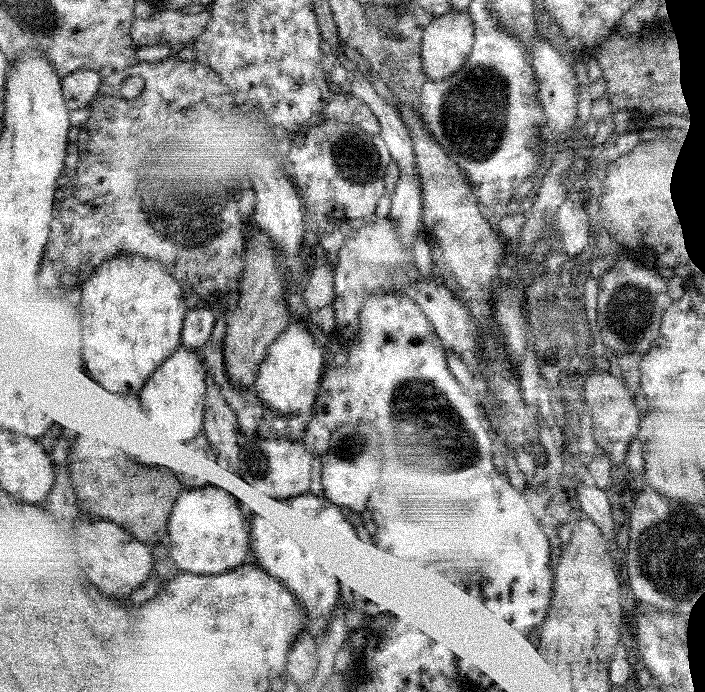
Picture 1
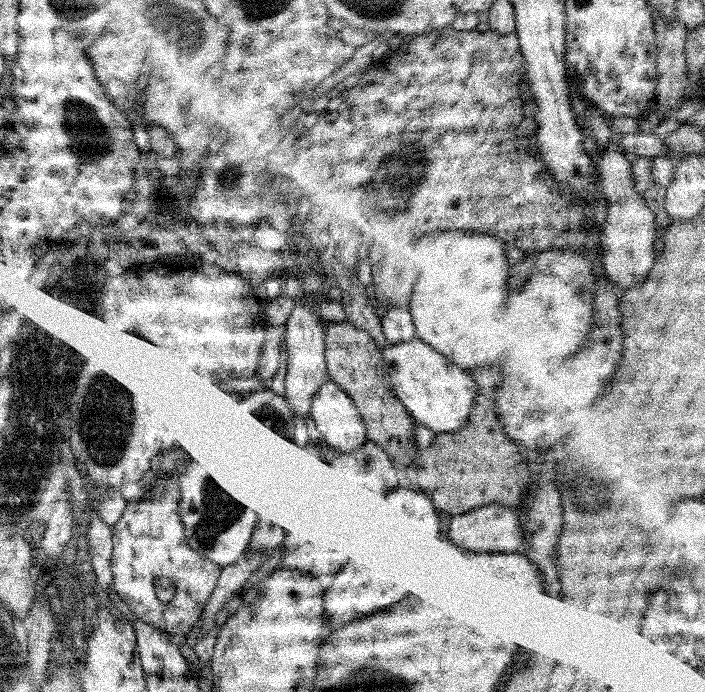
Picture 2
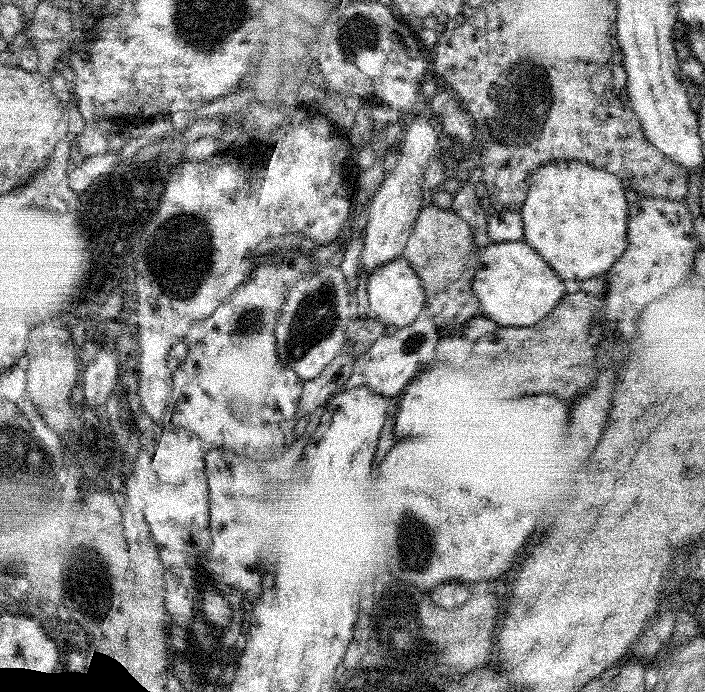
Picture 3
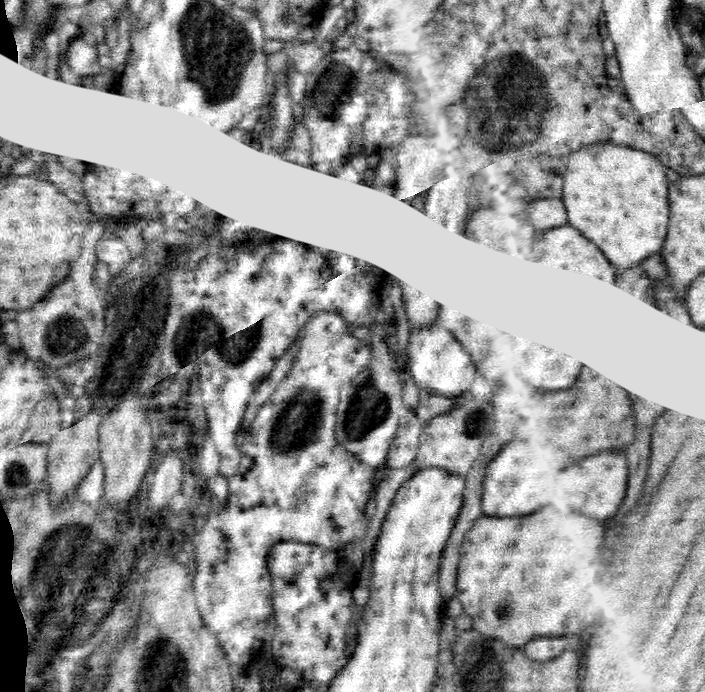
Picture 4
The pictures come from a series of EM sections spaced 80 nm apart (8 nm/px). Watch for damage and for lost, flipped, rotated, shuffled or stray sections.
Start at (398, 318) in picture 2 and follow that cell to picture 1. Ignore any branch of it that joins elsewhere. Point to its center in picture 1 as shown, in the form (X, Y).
(196, 327)

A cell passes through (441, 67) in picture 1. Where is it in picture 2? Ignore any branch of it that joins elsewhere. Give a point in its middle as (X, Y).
(118, 55)

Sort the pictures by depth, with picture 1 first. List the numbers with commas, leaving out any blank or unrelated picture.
1, 4, 3, 2

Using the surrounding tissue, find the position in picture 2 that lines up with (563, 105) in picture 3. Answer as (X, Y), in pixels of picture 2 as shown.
(443, 175)

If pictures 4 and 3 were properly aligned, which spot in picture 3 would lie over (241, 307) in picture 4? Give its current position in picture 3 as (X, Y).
(229, 231)

